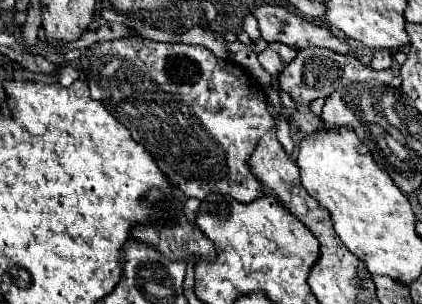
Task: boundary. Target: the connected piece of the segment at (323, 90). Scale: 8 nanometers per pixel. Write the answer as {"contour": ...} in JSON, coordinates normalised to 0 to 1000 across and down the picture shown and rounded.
{"contour":[[[718,158],[704,171],[704,184],[690,197],[690,211],[661,243],[661,283],[666,296],[685,303],[694,316],[694,329],[709,342],[704,368],[690,375],[690,395],[709,414],[709,428],[723,441],[742,434],[746,421],[761,421],[765,395],[761,382],[742,382],[732,368],[732,336],[746,322],[770,322],[784,303],[794,303],[808,283],[822,283],[832,270],[851,270],[851,263],[903,263],[903,270],[927,270],[931,263],[931,237],[927,230],[908,230],[908,237],[889,237],[879,224],[870,224],[865,211],[855,211],[846,191],[827,184],[827,178],[803,178],[789,171],[780,158]]]}

